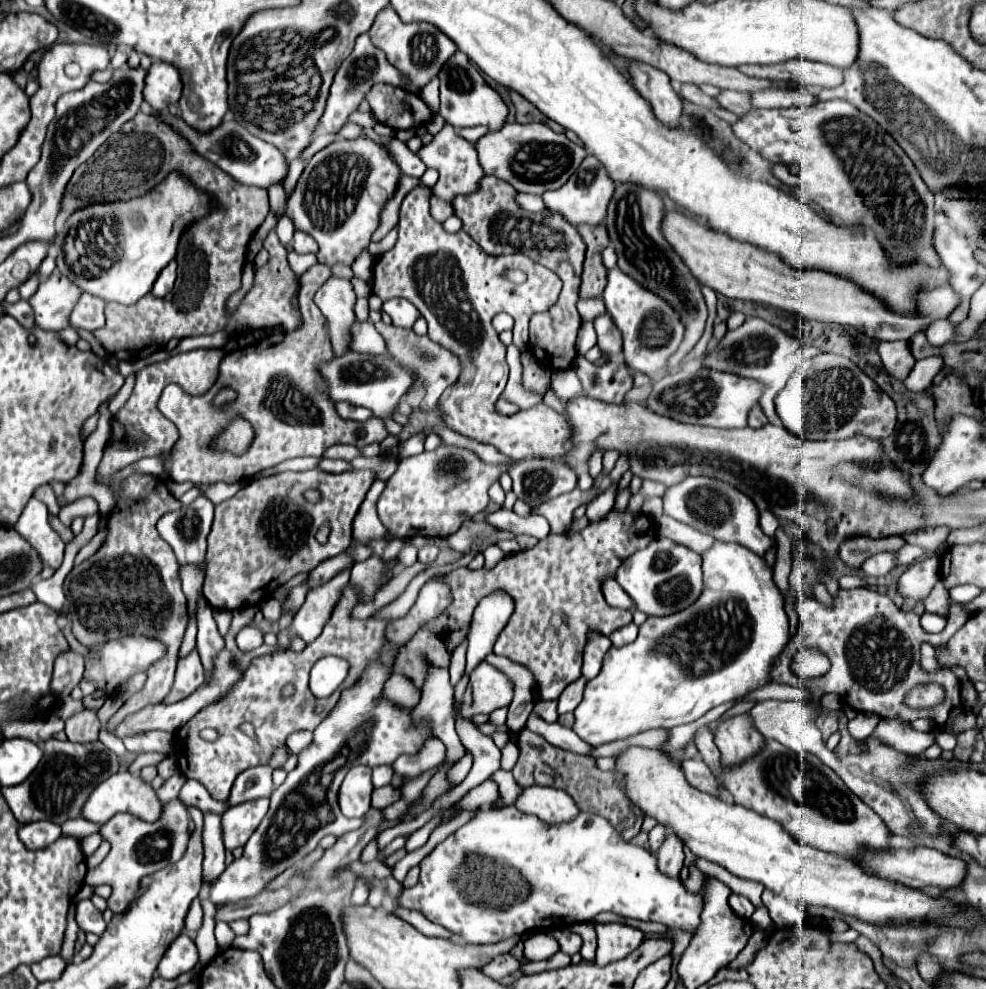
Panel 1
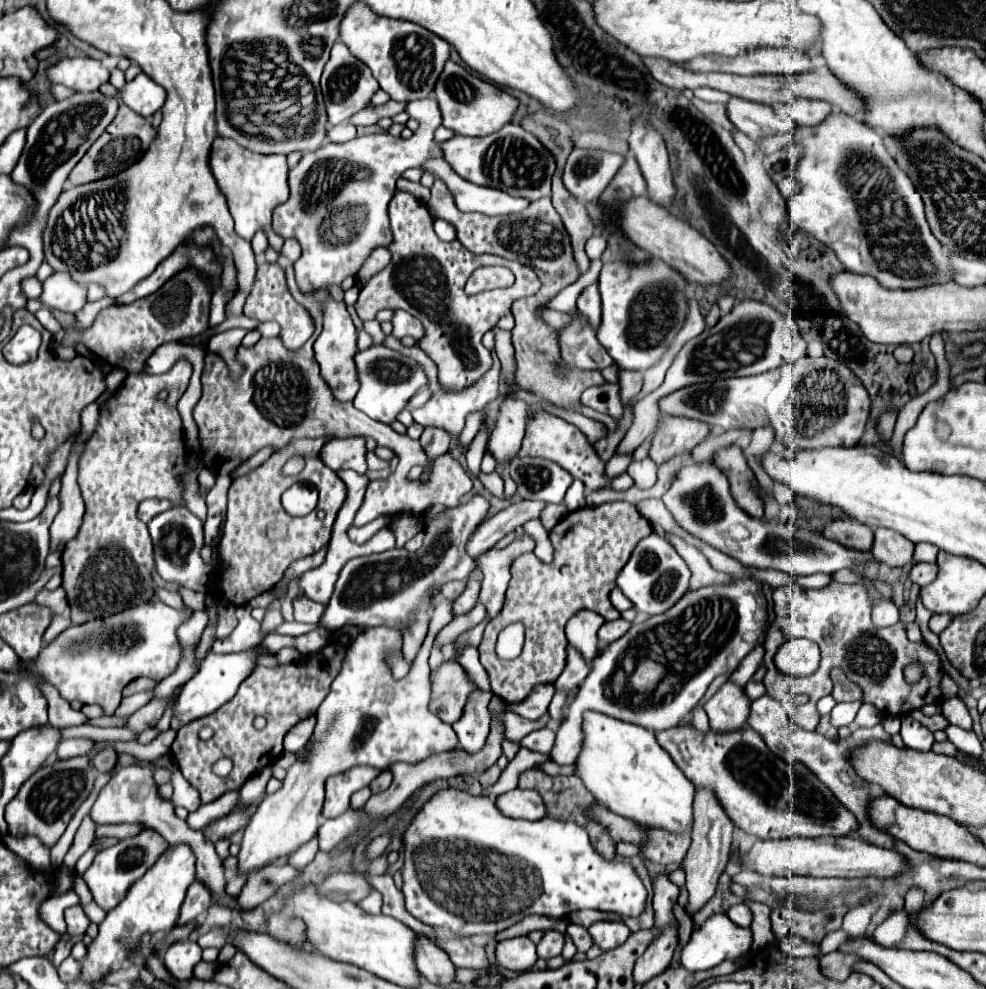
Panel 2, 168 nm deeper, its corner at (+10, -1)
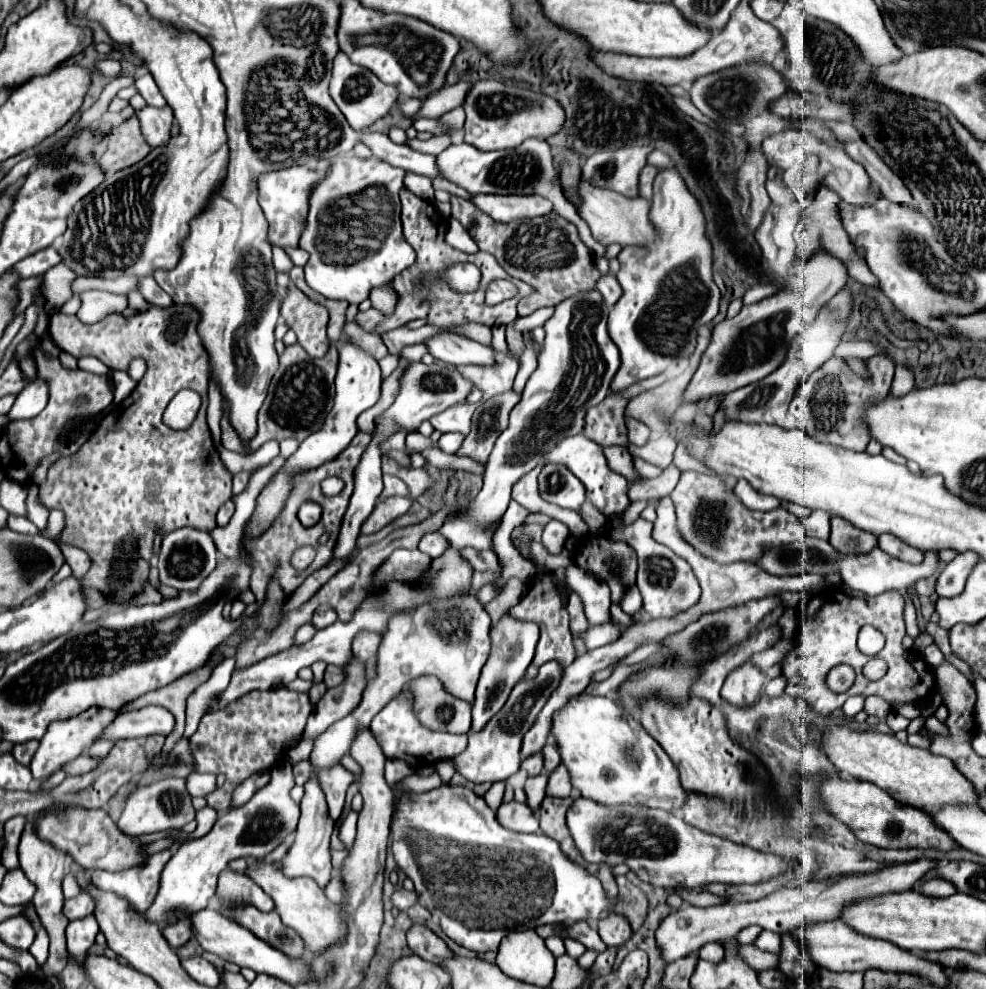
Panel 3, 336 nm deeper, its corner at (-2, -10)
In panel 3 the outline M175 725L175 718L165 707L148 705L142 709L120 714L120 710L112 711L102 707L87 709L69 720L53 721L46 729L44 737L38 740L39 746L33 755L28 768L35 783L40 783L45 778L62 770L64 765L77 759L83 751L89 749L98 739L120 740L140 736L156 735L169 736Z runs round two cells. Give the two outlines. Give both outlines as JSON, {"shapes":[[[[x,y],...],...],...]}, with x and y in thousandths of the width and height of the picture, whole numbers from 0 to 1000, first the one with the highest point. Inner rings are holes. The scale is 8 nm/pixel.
{"shapes":[[[[150,713],[120,725],[103,739],[100,747],[122,748],[142,744],[171,744],[177,733],[177,726],[167,715]]],[[[94,715],[88,717],[77,725],[71,725],[70,728],[54,729],[47,737],[45,745],[39,748],[40,754],[33,763],[28,777],[35,792],[41,792],[46,787],[63,779],[65,774],[78,767],[84,759],[90,757],[96,748],[101,746],[103,739],[122,722],[122,718],[114,719],[103,715]]]]}

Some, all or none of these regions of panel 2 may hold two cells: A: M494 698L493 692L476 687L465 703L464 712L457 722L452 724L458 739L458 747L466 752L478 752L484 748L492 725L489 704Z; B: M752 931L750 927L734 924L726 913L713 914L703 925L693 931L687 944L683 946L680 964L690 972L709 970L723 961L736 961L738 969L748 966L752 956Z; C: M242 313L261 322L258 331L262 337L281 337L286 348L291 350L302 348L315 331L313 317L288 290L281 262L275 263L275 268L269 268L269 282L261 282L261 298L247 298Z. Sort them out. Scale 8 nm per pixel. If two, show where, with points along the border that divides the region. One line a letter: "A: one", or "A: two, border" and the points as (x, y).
A: one
B: one
C: two, border (261, 323), (274, 320), (280, 326), (280, 336)

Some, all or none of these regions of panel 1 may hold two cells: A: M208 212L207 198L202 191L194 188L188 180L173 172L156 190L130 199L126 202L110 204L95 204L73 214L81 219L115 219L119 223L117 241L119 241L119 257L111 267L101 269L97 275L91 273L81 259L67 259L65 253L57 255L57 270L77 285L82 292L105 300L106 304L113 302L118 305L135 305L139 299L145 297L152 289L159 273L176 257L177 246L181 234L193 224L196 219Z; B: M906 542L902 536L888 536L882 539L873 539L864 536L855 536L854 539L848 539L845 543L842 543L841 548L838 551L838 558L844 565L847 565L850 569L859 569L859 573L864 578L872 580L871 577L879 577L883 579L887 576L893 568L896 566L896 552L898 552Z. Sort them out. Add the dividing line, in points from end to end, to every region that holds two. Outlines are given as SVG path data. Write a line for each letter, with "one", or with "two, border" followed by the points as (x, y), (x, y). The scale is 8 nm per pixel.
A: one
B: two, border (895, 552), (884, 551), (875, 553), (859, 569)

